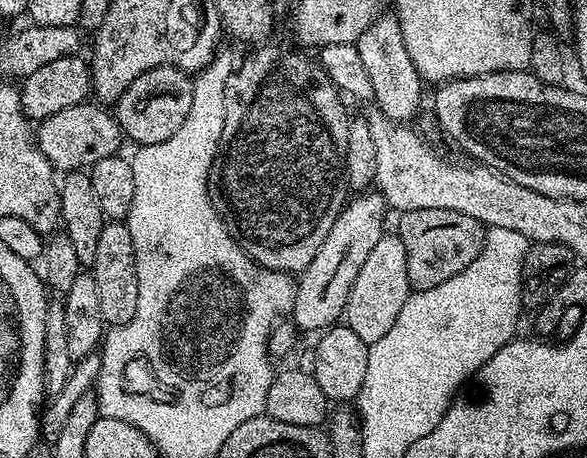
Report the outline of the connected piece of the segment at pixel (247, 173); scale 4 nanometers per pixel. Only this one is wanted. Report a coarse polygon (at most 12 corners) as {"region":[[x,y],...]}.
{"region":[[258,44],[208,176],[263,270],[312,264],[350,118],[317,61]]}

